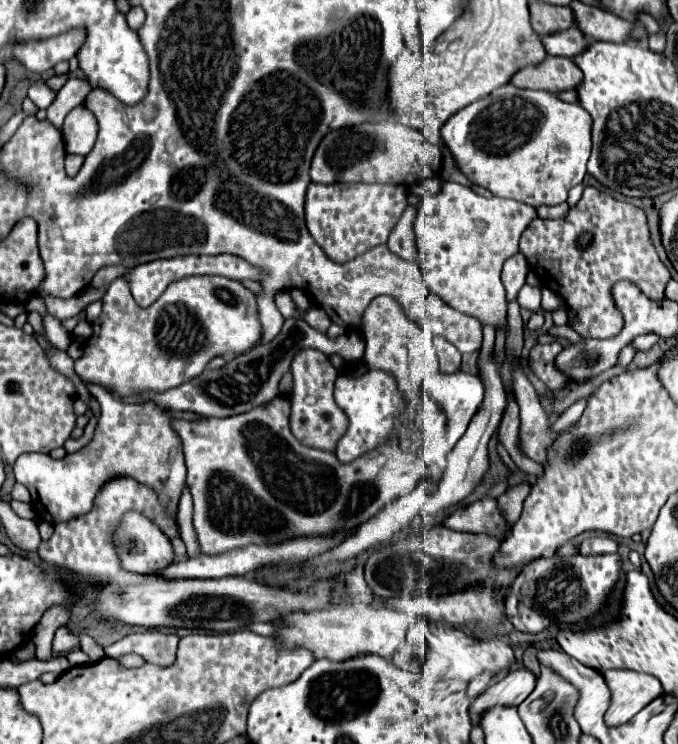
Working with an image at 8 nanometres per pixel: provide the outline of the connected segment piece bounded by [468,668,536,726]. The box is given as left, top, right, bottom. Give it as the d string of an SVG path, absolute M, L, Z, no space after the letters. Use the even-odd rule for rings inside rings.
M514 668L508 676L492 686L488 686L482 694L478 694L470 702L470 720L472 726L478 726L480 716L494 706L518 706L536 686L536 678L526 668Z

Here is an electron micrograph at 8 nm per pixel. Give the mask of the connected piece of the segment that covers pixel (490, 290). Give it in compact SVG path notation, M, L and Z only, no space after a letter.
M446 182L440 194L424 198L418 210L418 218L414 222L414 232L418 238L418 266L424 274L424 282L428 288L438 294L452 308L476 316L480 322L488 322L494 328L498 324L506 326L506 294L500 280L500 272L504 262L518 252L520 234L528 228L532 218L536 218L536 208L504 198L484 198L476 196L474 191L461 184Z

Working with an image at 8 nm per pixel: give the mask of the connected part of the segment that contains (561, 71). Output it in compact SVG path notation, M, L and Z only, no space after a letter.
M548 56L544 62L516 72L516 76L512 76L510 82L518 88L546 90L552 94L560 94L564 90L576 88L580 80L584 80L584 74L580 72L580 68L572 58Z

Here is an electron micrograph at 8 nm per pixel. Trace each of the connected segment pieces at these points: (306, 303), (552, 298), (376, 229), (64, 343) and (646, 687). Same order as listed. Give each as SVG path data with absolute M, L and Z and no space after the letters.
M292 288L290 290L290 296L292 296L292 302L294 302L294 306L296 306L298 312L306 312L312 306L312 300L310 300L310 296L304 290Z
M542 288L542 308L544 310L548 310L548 312L552 312L554 308L558 308L558 306L564 306L564 302L560 300L560 296L556 296L552 290L548 290L548 288Z
M310 184L306 192L306 226L318 246L332 256L334 262L348 262L362 252L386 244L396 220L408 206L408 190L400 184Z
M44 320L44 326L46 326L46 332L48 332L48 340L60 348L60 350L66 350L72 342L72 336L60 326L60 320Z
M604 670L602 674L612 692L610 708L604 716L608 726L619 726L628 722L648 702L662 694L660 682L650 674L632 670Z

